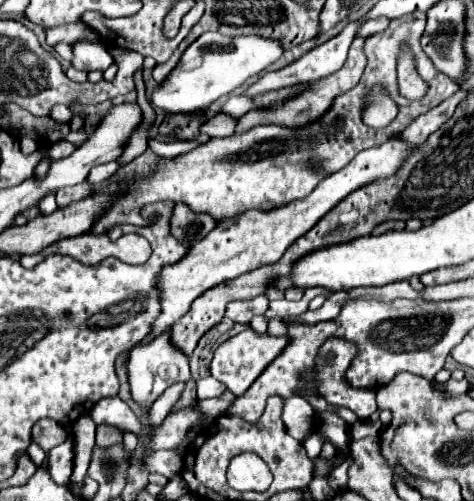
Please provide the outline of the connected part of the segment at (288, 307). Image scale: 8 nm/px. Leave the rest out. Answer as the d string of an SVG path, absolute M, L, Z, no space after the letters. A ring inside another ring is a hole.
M310 287L310 289L306 289L306 293L304 293L302 299L299 301L288 301L285 298L270 301L266 317L268 319L273 317L297 317L308 310L310 301L312 301L316 295L330 297L332 293L334 293L332 289L324 289L324 287ZM272 305L275 305L275 308L272 308Z

